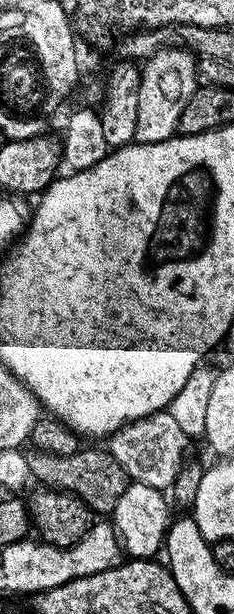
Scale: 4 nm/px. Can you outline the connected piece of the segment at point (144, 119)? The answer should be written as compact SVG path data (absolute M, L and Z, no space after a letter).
M183 47L158 49L152 57L142 62L138 96L137 129L135 141L138 144L161 143L179 133L181 111L193 98L197 88L197 58Z

